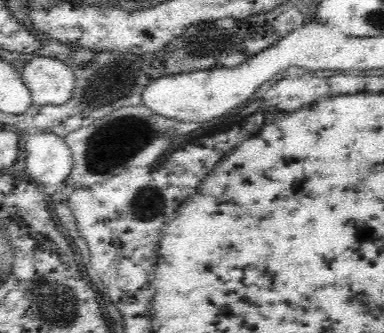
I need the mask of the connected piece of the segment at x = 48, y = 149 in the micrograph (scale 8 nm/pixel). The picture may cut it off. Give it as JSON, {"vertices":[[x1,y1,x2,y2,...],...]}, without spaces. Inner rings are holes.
{"vertices":[[38,132,27,137,26,173,32,181,44,187,56,187,66,181,72,169,72,153,64,139,50,132]]}

